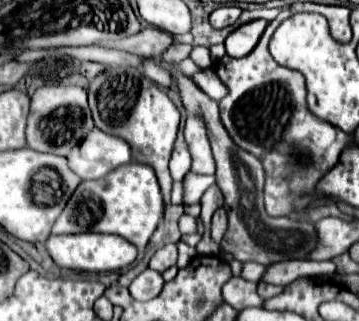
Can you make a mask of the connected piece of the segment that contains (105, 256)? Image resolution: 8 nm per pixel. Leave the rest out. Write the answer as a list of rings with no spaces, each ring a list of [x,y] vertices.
[[[84,232],[84,234],[64,234],[64,236],[50,236],[44,242],[50,258],[60,268],[80,270],[80,272],[112,272],[130,266],[136,260],[136,246],[128,240],[116,236],[116,234],[96,234],[96,232]]]

